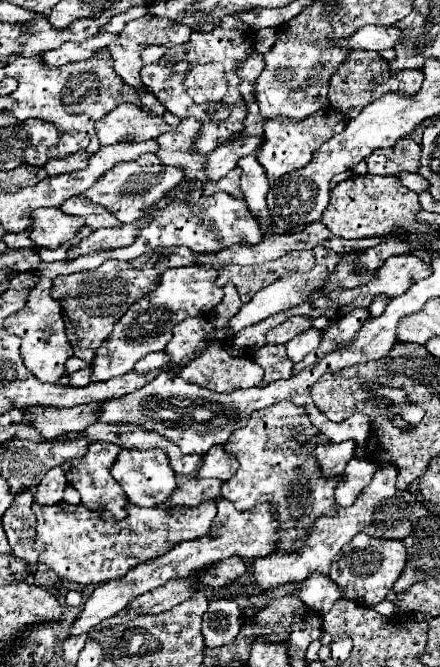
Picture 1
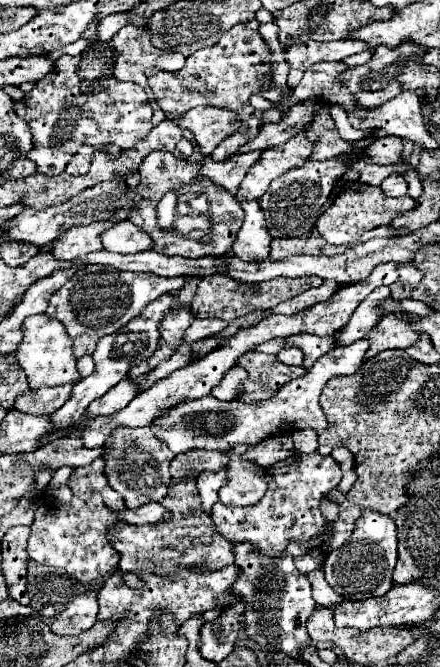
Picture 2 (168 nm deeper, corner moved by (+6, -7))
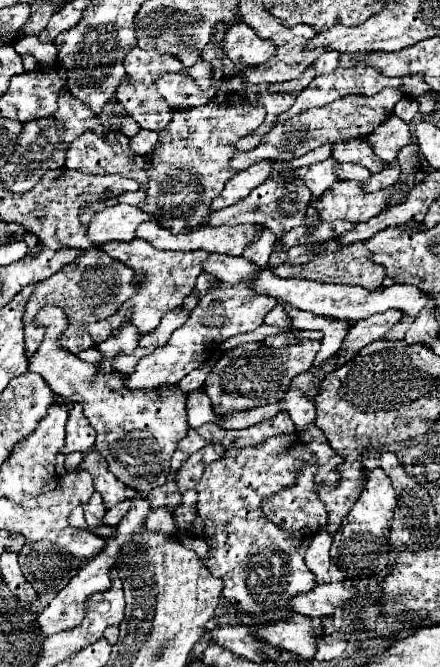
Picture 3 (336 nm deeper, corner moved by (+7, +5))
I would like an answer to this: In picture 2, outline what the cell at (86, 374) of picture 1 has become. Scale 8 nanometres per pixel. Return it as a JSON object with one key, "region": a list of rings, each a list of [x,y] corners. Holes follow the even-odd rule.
{"region":[[[75,382],[55,386],[55,388],[39,388],[39,390],[29,390],[25,396],[17,398],[15,408],[21,412],[37,412],[41,414],[53,414],[57,408],[61,408],[73,390]]]}

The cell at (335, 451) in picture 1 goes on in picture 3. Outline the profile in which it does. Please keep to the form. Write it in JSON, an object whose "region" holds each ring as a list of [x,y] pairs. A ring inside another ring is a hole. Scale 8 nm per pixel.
{"region":[[[304,468],[300,480],[292,488],[284,488],[264,502],[264,512],[282,530],[312,528],[320,532],[328,524],[324,504],[314,494],[316,468]]]}

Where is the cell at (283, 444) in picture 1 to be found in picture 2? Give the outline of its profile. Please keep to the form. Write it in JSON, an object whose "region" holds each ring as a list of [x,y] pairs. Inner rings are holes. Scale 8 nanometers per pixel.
{"region":[[[239,444],[227,450],[229,464],[227,464],[227,484],[219,490],[219,502],[225,506],[249,506],[257,504],[265,494],[265,480],[261,468],[255,462],[241,460],[241,456],[253,448],[255,444]]]}

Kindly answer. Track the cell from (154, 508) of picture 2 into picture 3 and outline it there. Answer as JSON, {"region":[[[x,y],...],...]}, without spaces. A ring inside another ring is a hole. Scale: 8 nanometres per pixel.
{"region":[[[124,500],[124,502],[112,506],[110,510],[106,510],[106,514],[104,514],[104,518],[102,518],[102,524],[106,524],[106,526],[116,526],[116,524],[122,520],[122,516],[128,512],[128,506],[130,506],[130,500]]]}

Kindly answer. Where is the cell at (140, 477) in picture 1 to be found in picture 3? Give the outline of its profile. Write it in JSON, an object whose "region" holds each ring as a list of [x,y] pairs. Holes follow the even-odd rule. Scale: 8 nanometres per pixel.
{"region":[[[44,306],[36,322],[46,328],[46,334],[30,360],[30,370],[40,374],[58,396],[82,404],[84,416],[98,434],[94,446],[106,458],[108,470],[132,490],[140,488],[140,492],[150,492],[164,484],[172,470],[170,458],[190,428],[186,422],[186,394],[180,392],[178,386],[130,390],[126,386],[126,374],[104,374],[100,372],[100,364],[88,364],[68,354],[58,346],[58,338],[68,322],[64,312],[56,306]]]}

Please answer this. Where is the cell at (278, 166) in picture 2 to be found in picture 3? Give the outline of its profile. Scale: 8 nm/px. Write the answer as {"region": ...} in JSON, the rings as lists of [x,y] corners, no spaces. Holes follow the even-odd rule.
{"region":[[[260,162],[260,164],[254,164],[252,168],[248,170],[242,170],[238,172],[236,176],[232,176],[228,180],[228,184],[224,186],[224,190],[212,200],[210,204],[210,210],[216,212],[216,210],[222,210],[226,206],[232,206],[236,204],[238,200],[242,200],[244,196],[248,196],[256,186],[260,186],[272,172],[272,162]]]}

